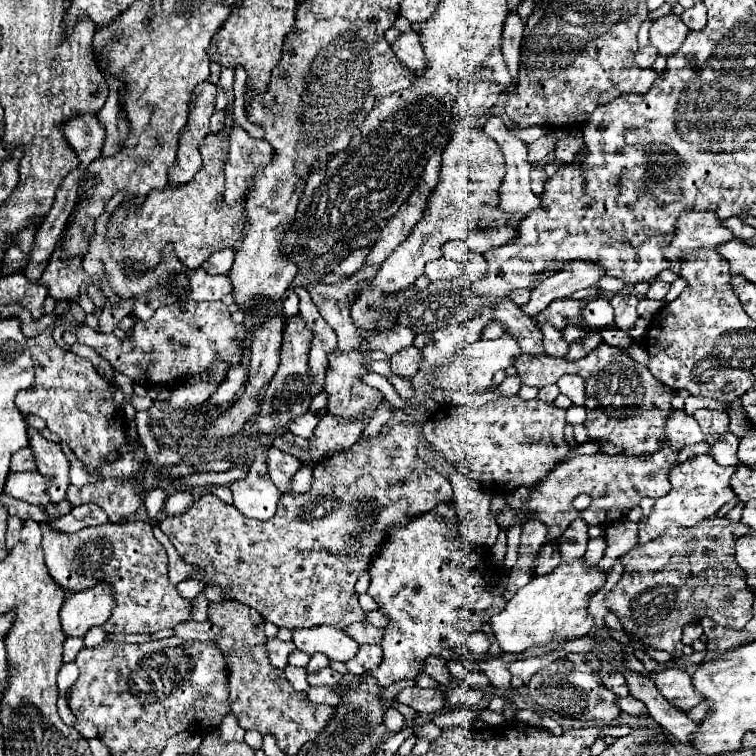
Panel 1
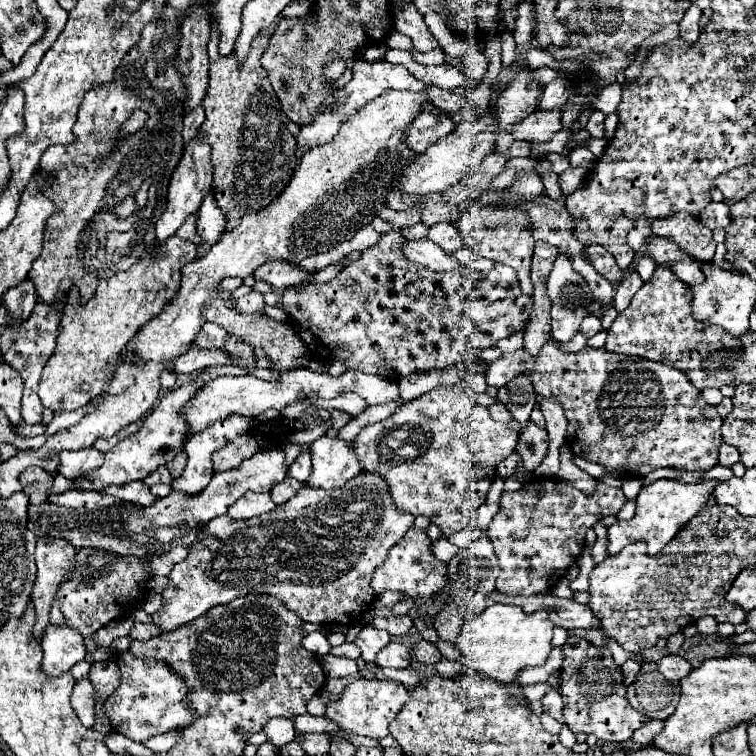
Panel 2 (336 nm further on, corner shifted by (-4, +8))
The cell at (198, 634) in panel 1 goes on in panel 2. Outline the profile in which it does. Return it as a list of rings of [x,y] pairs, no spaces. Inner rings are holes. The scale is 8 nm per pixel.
[[[136,623],[128,633],[130,639],[150,639],[150,637],[158,637],[158,635],[160,635],[160,629],[152,623]]]

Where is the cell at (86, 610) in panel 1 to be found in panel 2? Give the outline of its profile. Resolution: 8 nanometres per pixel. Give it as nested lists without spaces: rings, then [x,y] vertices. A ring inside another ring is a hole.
[[[48,625],[42,639],[42,651],[42,671],[46,675],[62,675],[86,657],[84,639],[78,635],[78,631],[74,633],[74,629],[66,629],[64,625]]]

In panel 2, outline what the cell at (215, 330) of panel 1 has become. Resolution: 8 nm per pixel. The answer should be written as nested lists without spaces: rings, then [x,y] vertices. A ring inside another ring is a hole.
[[[224,279],[222,281],[222,287],[220,291],[214,295],[214,299],[208,301],[206,309],[204,309],[204,319],[206,321],[212,321],[212,323],[218,323],[220,327],[224,327],[228,333],[234,333],[234,337],[242,337],[242,341],[246,341],[248,345],[254,345],[254,347],[262,347],[268,357],[274,361],[274,366],[271,371],[280,373],[280,371],[288,371],[288,369],[296,369],[296,367],[302,367],[306,365],[308,361],[308,351],[306,347],[302,345],[302,339],[298,337],[298,333],[292,329],[292,325],[284,323],[284,321],[276,321],[272,319],[266,313],[263,315],[254,314],[254,315],[243,315],[230,309],[224,301],[222,301],[222,293],[224,291],[232,291],[240,287],[240,279]]]

